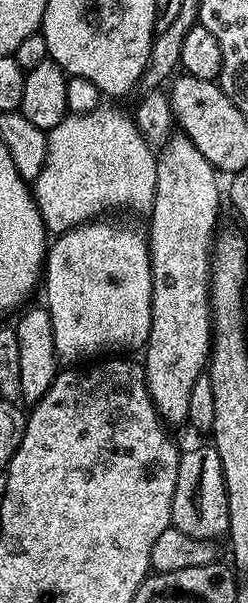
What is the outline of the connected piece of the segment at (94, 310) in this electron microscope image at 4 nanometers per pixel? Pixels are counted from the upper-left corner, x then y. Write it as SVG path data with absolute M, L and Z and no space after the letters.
M91 220L74 226L57 235L49 243L44 263L44 290L46 286L46 299L44 305L52 316L52 340L56 342L56 356L62 364L86 364L91 360L101 359L103 356L113 355L115 352L130 352L126 350L141 351L148 340L148 332L152 328L152 272L150 271L150 248L148 238L134 226L126 222L102 222L106 220Z

